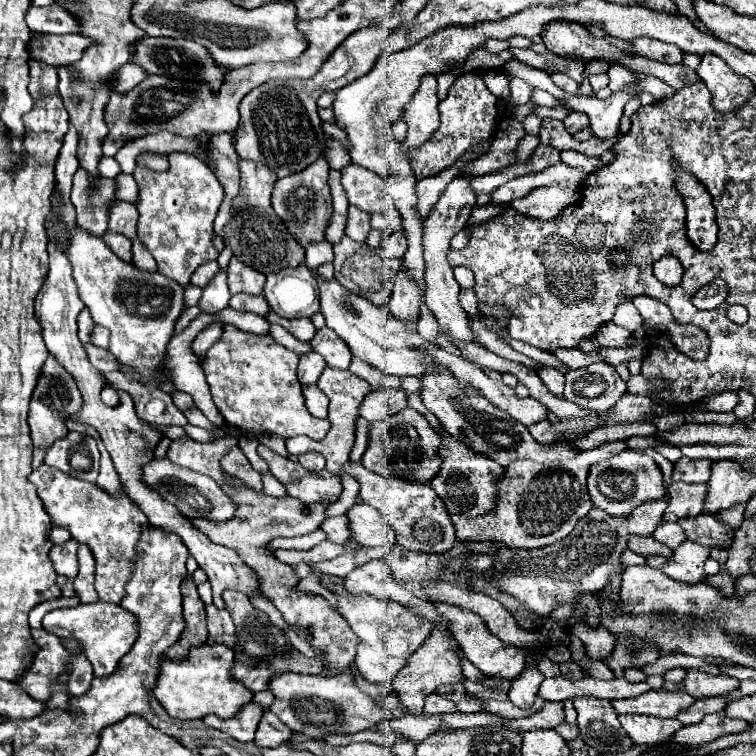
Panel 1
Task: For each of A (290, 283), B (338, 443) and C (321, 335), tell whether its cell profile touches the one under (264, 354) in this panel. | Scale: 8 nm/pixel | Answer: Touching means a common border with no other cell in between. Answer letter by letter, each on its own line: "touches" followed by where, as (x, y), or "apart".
A: apart
B: touches (311, 437)
C: apart

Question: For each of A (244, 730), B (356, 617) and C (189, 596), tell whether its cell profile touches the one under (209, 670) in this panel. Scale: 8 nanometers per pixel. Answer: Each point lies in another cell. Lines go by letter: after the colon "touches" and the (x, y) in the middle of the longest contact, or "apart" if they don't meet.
A: touches (228, 717)
B: apart
C: touches (187, 652)

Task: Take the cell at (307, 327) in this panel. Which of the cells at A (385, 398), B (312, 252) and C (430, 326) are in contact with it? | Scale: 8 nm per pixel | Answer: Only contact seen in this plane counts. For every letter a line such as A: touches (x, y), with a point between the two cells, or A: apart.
A: apart
B: apart
C: apart

